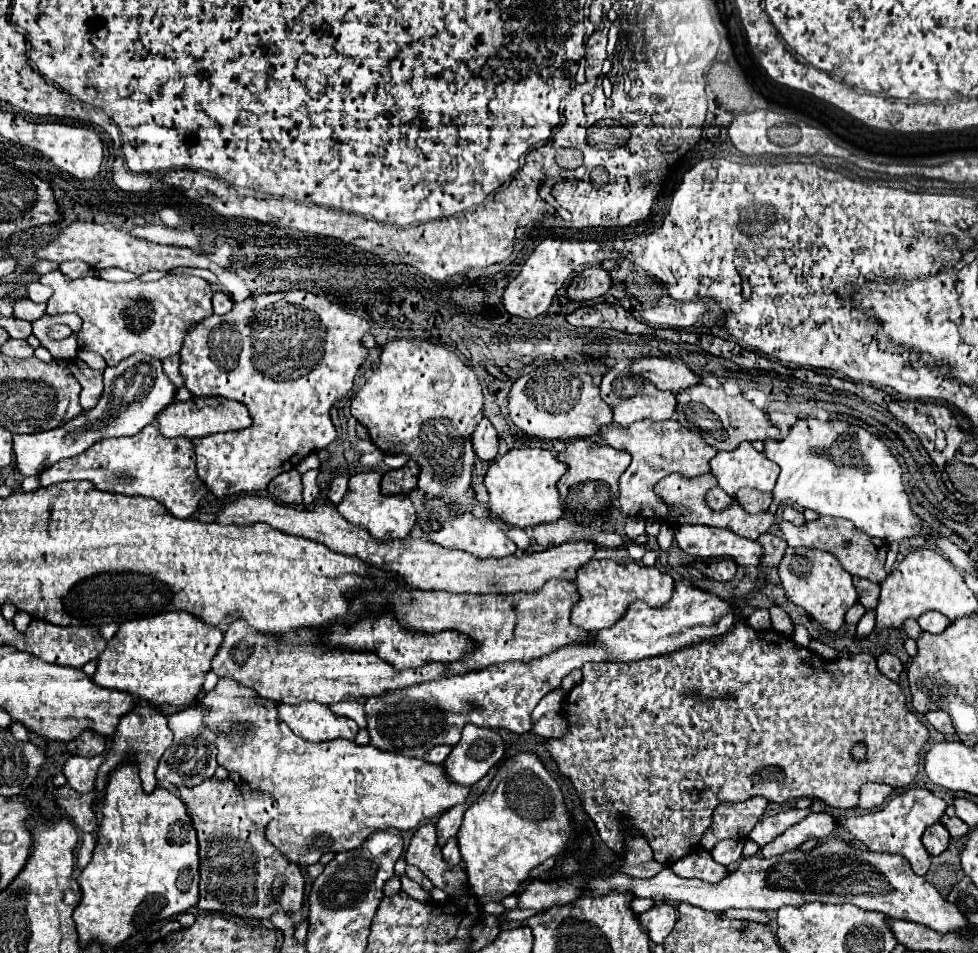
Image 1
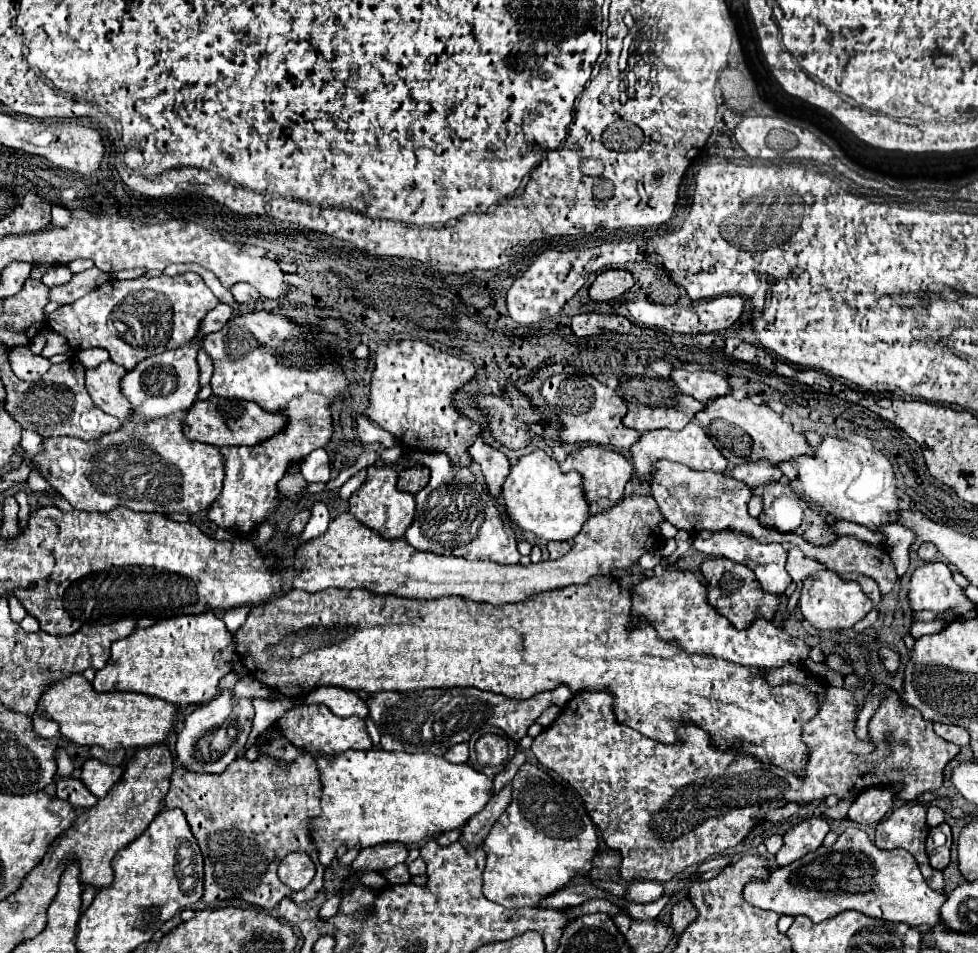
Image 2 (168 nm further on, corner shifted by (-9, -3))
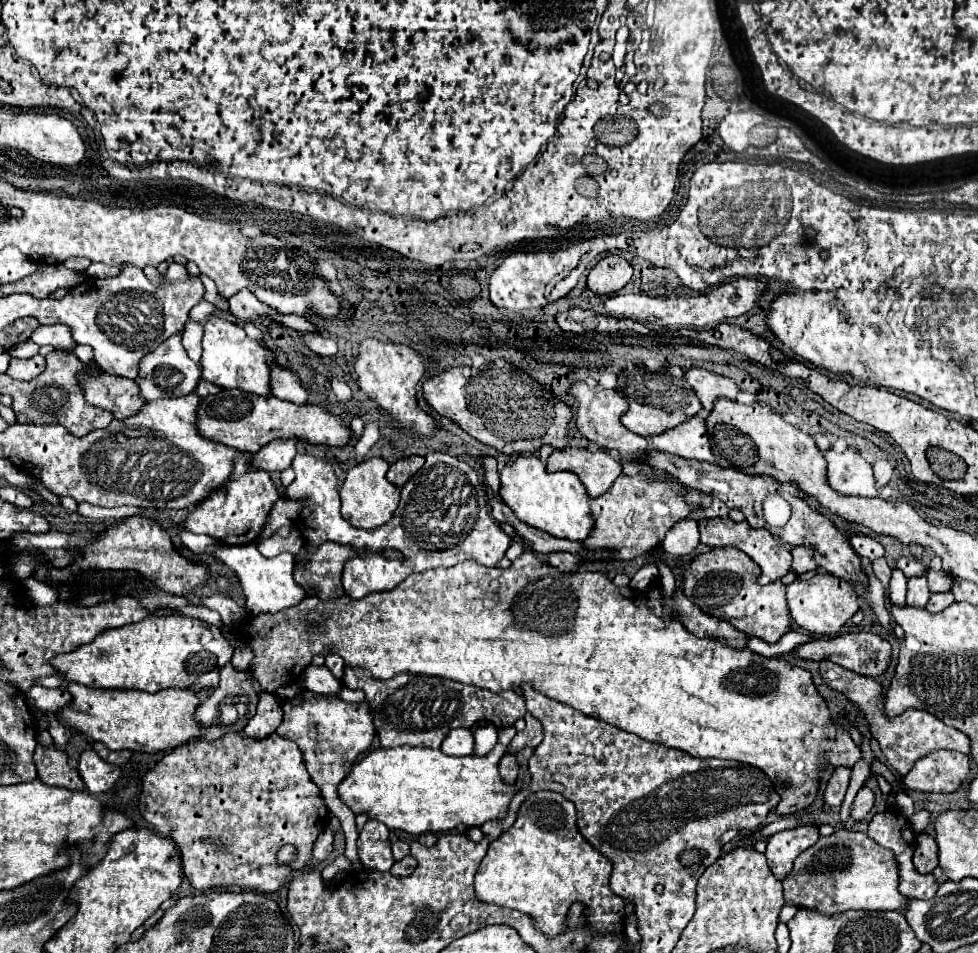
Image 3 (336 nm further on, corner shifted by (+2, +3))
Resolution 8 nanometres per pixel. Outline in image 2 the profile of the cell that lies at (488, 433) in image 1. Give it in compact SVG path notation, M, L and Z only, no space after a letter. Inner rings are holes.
M481 438L473 442L473 446L469 448L469 456L473 458L473 462L477 462L481 466L483 476L489 486L489 494L495 500L501 500L501 486L511 470L507 456L503 452L491 448L489 444L485 444Z

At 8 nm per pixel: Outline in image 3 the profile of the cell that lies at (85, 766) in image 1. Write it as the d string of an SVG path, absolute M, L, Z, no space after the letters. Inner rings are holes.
M84 750L80 754L80 762L78 762L78 772L86 784L86 790L90 794L102 794L108 792L110 788L116 786L118 778L120 778L120 768L104 762L94 750Z

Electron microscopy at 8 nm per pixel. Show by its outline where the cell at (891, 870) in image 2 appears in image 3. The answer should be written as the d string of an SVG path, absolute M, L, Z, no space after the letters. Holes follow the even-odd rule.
M836 830L828 838L818 838L818 842L810 848L806 848L794 862L792 872L782 880L784 886L784 900L788 904L802 906L806 910L814 910L820 914L838 914L846 910L896 910L904 912L910 904L908 896L902 896L898 892L898 860L894 852L888 852L886 848L878 846L872 838L868 838L864 832L852 832L852 830Z

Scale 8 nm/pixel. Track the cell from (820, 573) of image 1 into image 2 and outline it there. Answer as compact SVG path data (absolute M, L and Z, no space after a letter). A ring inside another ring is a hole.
M821 570L803 582L799 608L803 618L817 630L841 630L853 628L859 620L863 620L871 610L871 600L863 594L857 582L843 582L835 572Z

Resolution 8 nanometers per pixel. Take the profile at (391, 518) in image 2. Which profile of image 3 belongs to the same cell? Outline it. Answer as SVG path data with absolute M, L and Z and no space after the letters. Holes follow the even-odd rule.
M368 458L346 474L346 480L340 488L340 500L342 500L342 516L352 526L364 530L376 530L394 516L394 510L398 508L400 500L400 490L398 486L386 480L386 472L388 472L388 462L384 458Z

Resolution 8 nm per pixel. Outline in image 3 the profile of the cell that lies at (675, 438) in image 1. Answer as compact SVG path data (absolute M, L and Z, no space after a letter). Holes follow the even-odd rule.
M694 416L666 430L664 434L650 436L650 444L654 450L676 454L680 458L714 462L714 454L710 450L710 442L706 436L706 426L700 416Z

